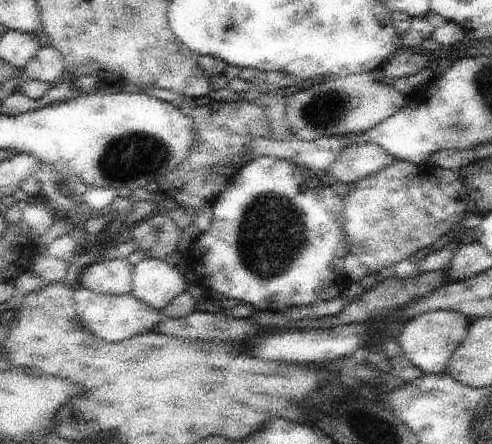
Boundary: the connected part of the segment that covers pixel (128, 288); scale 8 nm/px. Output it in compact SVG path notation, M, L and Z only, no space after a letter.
M123 258L92 263L81 273L78 285L105 295L128 295L133 291L133 270Z

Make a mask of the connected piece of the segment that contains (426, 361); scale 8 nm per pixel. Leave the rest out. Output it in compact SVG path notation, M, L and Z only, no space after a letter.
M442 309L430 311L407 322L400 333L398 343L402 347L403 354L425 374L444 374L453 354L467 337L471 321L472 319L458 311Z

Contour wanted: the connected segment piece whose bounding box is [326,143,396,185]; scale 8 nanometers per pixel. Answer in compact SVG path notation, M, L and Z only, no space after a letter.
M374 143L352 145L341 154L326 171L336 182L350 185L370 174L388 168L396 160L389 152Z

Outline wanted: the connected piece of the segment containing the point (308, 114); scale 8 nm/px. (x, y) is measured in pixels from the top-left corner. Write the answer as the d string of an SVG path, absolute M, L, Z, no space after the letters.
M372 71L326 79L307 89L295 90L294 94L296 96L288 104L288 126L290 132L303 141L365 133L396 114L407 103L405 95L378 80Z

